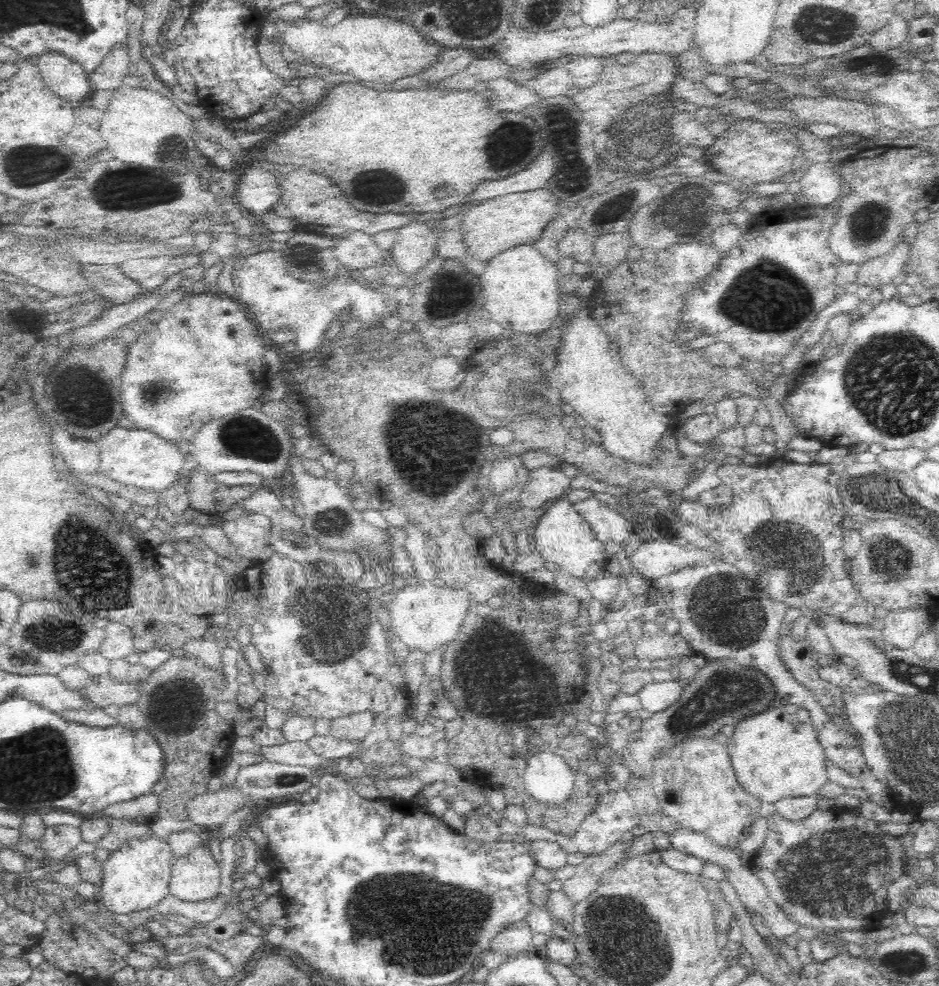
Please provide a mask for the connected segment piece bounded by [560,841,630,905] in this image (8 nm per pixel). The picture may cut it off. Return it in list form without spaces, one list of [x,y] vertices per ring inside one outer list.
[[[619,841],[614,842],[602,854],[585,855],[581,864],[574,865],[574,876],[562,880],[560,896],[568,898],[574,905],[586,900],[598,888],[598,879],[604,872],[611,871],[620,860],[623,861],[628,848],[630,848],[628,842]]]

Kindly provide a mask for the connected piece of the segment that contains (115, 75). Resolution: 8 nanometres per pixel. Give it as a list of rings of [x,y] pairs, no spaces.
[[[116,46],[100,66],[89,75],[92,93],[97,90],[115,91],[122,85],[129,63],[128,48]]]

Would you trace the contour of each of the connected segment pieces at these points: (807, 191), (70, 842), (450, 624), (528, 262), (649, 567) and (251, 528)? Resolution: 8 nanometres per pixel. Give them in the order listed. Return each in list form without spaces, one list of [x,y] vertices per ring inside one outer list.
[[[828,162],[825,163],[810,163],[808,170],[798,175],[799,184],[804,196],[808,199],[808,206],[812,207],[828,207],[837,199],[840,199],[840,189],[842,179],[835,174],[832,168],[828,167]]]
[[[70,826],[46,827],[42,841],[50,859],[62,860],[82,842],[82,834],[80,828]]]
[[[427,582],[418,586],[406,586],[395,595],[392,595],[390,604],[390,620],[394,626],[396,636],[402,640],[404,647],[411,650],[423,650],[432,652],[448,642],[454,640],[454,636],[460,632],[462,622],[467,615],[467,606],[452,604],[451,600],[458,601],[460,593],[458,589],[440,587]]]
[[[534,244],[514,246],[506,252],[502,252],[496,260],[488,262],[488,268],[480,278],[480,286],[482,286],[482,294],[484,294],[482,306],[490,312],[492,320],[496,320],[498,324],[502,324],[506,328],[512,328],[512,336],[514,334],[540,334],[540,332],[552,329],[554,318],[560,314],[560,297],[565,294],[560,292],[558,282],[562,281],[557,264],[551,262],[546,256],[542,256]]]
[[[656,536],[642,545],[642,548],[636,550],[636,554],[632,556],[632,561],[636,561],[641,575],[647,580],[652,581],[662,576],[668,576],[672,572],[684,570],[684,568],[696,568],[696,565],[703,563],[698,561],[698,556],[702,552],[698,552],[698,548],[692,546],[674,546],[666,539],[656,538]]]
[[[248,513],[216,525],[230,539],[240,558],[258,559],[270,544],[271,523],[267,515]]]

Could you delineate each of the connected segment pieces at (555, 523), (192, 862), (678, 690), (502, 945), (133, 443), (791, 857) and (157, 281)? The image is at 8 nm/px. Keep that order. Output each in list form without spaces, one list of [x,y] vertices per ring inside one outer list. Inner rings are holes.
[[[559,498],[549,506],[530,529],[532,546],[542,554],[545,562],[552,562],[576,578],[589,579],[602,573],[604,548],[600,548],[590,525],[578,514],[576,505]]]
[[[199,845],[188,855],[180,856],[172,864],[169,894],[179,898],[182,902],[204,902],[218,896],[220,888],[219,862],[217,862],[210,848]]]
[[[660,682],[660,684],[650,684],[639,694],[644,708],[648,712],[659,714],[678,703],[684,690],[685,688],[682,688],[678,682]]]
[[[525,919],[516,921],[492,938],[490,949],[506,955],[524,952],[528,947],[534,948],[533,942],[531,942],[532,936],[533,933]]]
[[[114,428],[106,436],[96,441],[100,454],[100,472],[107,479],[115,480],[128,488],[144,489],[162,494],[169,490],[180,478],[180,469],[184,464],[184,454],[178,443],[158,438],[152,432]]]
[[[836,806],[830,811],[816,810],[806,821],[800,823],[792,823],[784,821],[778,814],[773,814],[768,820],[768,833],[765,843],[759,851],[754,854],[754,860],[750,863],[750,867],[758,878],[764,883],[770,897],[774,899],[779,907],[784,909],[787,916],[800,925],[804,930],[868,930],[868,928],[877,928],[882,917],[887,916],[888,909],[888,887],[901,875],[901,866],[903,865],[903,848],[900,844],[900,837],[885,833],[879,828],[876,822],[866,820],[864,816],[857,816],[854,813],[848,813],[842,808]]]
[[[190,254],[190,256],[158,256],[153,258],[132,259],[120,265],[122,274],[136,284],[140,284],[144,290],[154,292],[160,288],[170,276],[196,267],[201,262],[201,254]]]

